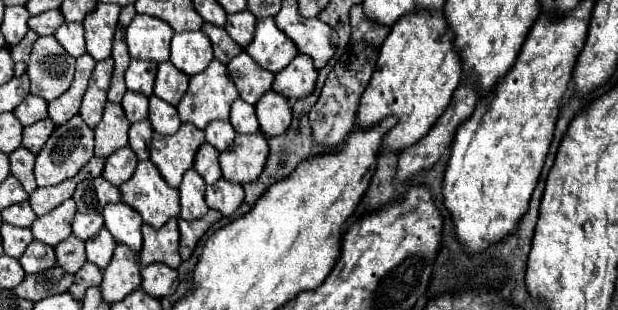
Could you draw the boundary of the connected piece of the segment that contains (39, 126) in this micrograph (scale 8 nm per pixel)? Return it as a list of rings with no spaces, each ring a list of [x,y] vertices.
[[[49,118],[39,120],[39,122],[31,124],[31,126],[25,126],[23,128],[23,146],[27,150],[31,150],[33,154],[37,154],[43,148],[43,144],[47,142],[47,138],[49,138],[49,134],[53,130],[55,130],[55,124]]]

